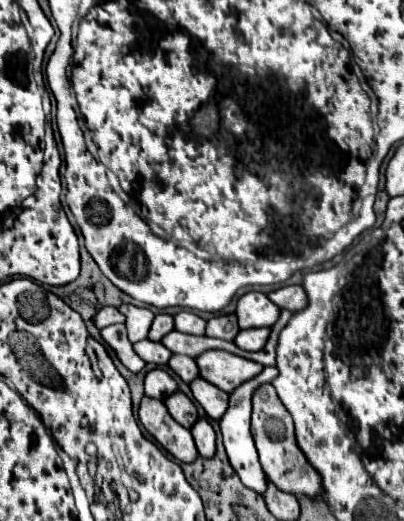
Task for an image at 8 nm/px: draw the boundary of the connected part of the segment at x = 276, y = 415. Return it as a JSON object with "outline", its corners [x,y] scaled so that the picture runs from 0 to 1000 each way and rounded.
{"outline":[[[656,735],[641,739],[626,750],[626,793],[621,793],[621,831],[631,843],[631,858],[641,869],[646,896],[696,942],[715,942],[725,950],[770,950],[800,946],[800,935],[790,935],[790,908],[760,889],[755,873],[730,858],[730,827],[725,827],[725,804],[715,789],[691,774],[691,762],[681,758],[681,747]]]}

